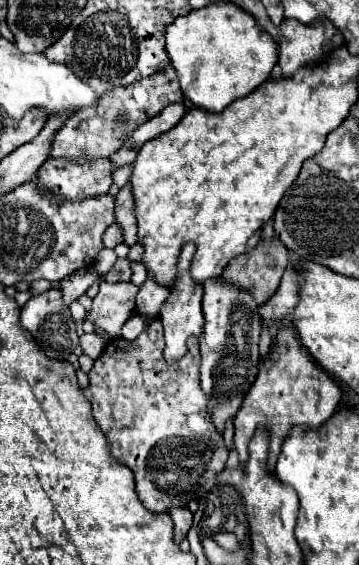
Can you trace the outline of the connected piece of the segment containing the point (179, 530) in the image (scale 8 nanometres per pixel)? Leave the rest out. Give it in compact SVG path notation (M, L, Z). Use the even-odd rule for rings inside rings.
M180 506L180 508L170 508L168 514L174 520L174 542L180 544L192 526L192 512L186 506Z

